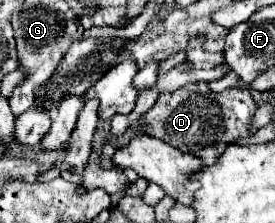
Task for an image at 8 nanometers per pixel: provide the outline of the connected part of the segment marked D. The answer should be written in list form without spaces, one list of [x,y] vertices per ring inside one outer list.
[[[205,81],[191,83],[175,93],[163,93],[155,105],[141,117],[137,133],[149,135],[153,139],[165,141],[167,145],[181,149],[183,153],[195,155],[203,165],[215,165],[221,153],[237,139],[251,137],[253,115],[257,105],[247,89],[225,89],[223,93],[213,93]]]

